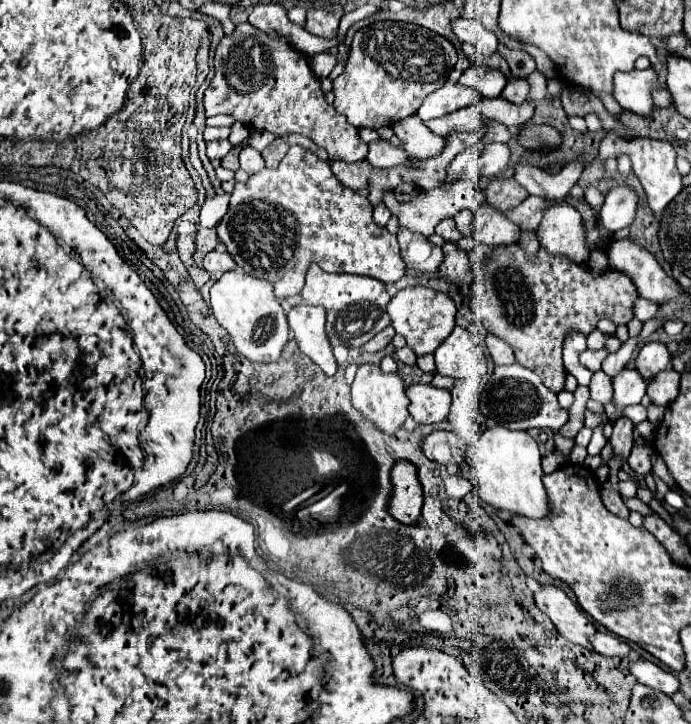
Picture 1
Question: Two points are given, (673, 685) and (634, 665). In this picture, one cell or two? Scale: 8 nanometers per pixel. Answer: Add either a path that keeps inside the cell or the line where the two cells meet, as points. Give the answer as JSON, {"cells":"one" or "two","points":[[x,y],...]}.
{"cells":"one","points":[[654,676]]}

